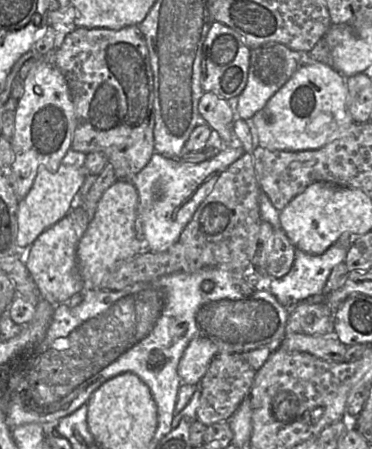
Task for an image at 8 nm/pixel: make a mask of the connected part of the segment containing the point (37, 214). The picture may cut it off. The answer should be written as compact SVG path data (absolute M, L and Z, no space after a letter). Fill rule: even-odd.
M61 164L56 172L39 167L33 186L25 198L19 201L17 209L17 245L32 245L38 236L63 219L74 207L76 195L84 184L87 173L83 167Z

